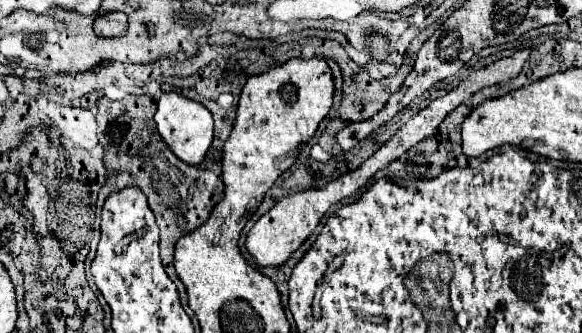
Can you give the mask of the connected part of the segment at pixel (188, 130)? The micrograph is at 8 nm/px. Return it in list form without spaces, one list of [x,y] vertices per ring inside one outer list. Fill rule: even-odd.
[[[163,92],[157,104],[155,124],[157,124],[159,136],[179,160],[187,162],[189,166],[197,166],[203,162],[213,142],[213,118],[211,118],[211,112],[203,104],[175,92]]]

